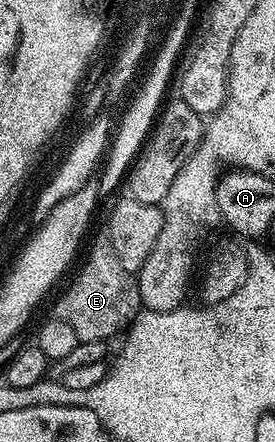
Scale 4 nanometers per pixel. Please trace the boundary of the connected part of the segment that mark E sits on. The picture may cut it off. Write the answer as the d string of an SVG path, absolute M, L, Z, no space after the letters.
M101 233L101 236L93 243L81 272L73 279L73 284L65 291L65 296L58 301L59 318L67 321L71 329L75 329L75 337L82 343L87 341L109 341L112 335L120 336L128 328L129 324L137 318L142 310L141 291L137 288L137 276L132 271L123 269L119 257L115 257L115 249L111 245L108 234Z

